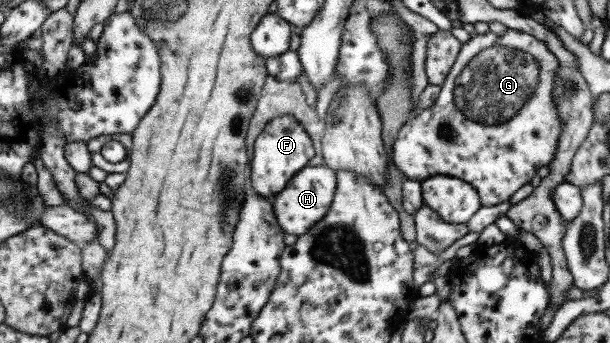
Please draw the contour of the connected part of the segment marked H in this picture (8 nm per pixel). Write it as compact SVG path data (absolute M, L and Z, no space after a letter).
M306 166L297 171L288 184L288 188L280 192L273 201L275 215L286 234L298 237L320 222L329 211L334 191L336 191L336 175L333 169L326 166Z

